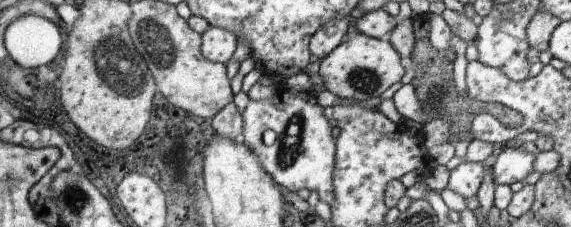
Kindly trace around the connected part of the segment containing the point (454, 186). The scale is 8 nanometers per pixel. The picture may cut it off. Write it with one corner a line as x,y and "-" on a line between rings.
463,161
450,172
448,189
458,192
462,198
478,195
479,188
487,176
487,165
484,162

